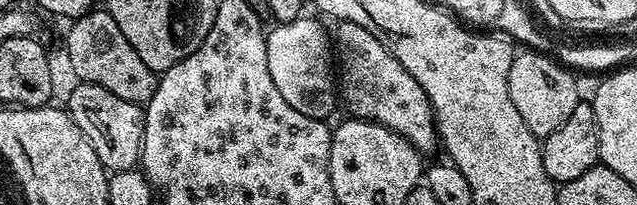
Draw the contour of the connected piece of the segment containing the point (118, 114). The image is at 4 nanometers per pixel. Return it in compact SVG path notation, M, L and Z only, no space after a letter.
M77 81L76 87L68 94L66 109L68 115L82 128L86 140L98 152L98 160L105 170L131 170L139 163L144 139L144 106L138 102L122 100L122 96L114 96L114 92L106 92L98 84Z

